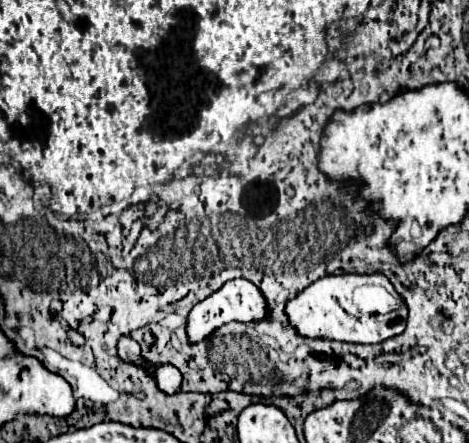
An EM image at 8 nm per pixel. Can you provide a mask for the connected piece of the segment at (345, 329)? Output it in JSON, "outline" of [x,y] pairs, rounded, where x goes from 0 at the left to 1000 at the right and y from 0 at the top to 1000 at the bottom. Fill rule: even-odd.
{"outline":[[[795,616],[684,625],[650,657],[642,657],[629,675],[620,675],[608,693],[608,707],[620,734],[650,761],[689,761],[744,774],[812,774],[864,747],[872,698],[864,693],[864,679],[842,657],[834,634],[812,616]],[[817,657],[825,657],[842,675],[842,693],[834,688],[829,698],[817,698],[821,707],[804,707],[800,688]]]}

